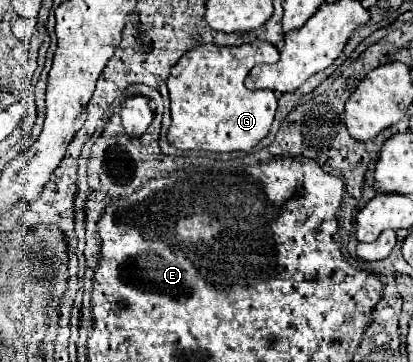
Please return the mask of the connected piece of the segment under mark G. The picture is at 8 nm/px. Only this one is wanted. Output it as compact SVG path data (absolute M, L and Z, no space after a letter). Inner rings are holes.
M253 41L239 47L219 47L219 45L199 45L187 51L175 67L171 67L167 87L171 99L171 125L167 131L167 141L175 149L203 149L215 153L231 153L231 151L251 151L263 137L267 137L271 123L277 111L277 99L271 91L249 91L241 87L247 73L253 65L259 63L275 63L279 59L279 51L267 41Z

